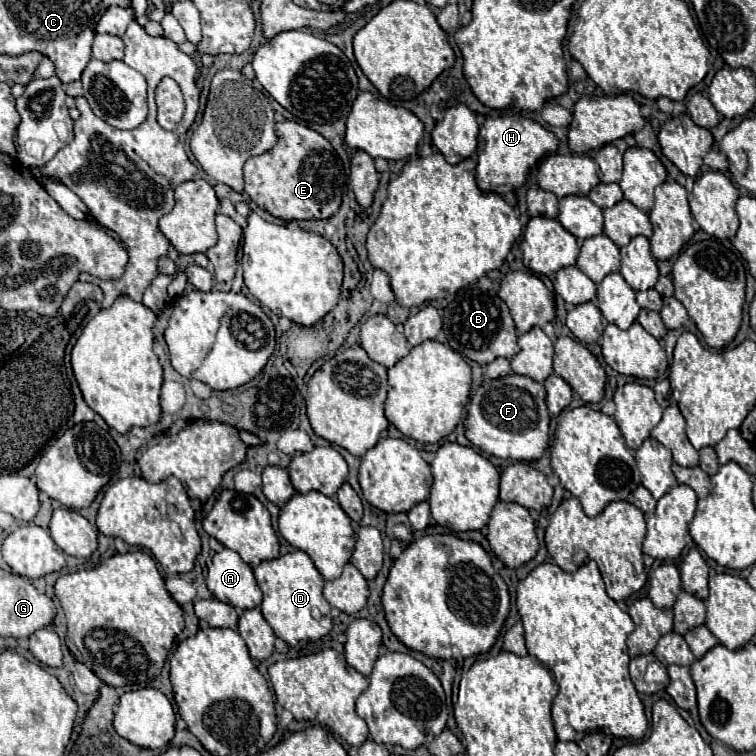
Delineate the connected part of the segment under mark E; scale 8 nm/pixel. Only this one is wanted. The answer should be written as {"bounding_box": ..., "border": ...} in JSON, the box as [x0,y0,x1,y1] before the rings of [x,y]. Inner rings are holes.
{"bounding_box":[243,121,345,221],"border":[[[281,121],[275,125],[275,131],[279,137],[277,145],[271,151],[267,151],[259,157],[251,157],[245,163],[245,189],[243,191],[261,209],[269,211],[271,215],[275,215],[279,219],[287,219],[287,221],[291,221],[291,219],[327,219],[327,217],[335,215],[341,205],[345,173],[343,173],[343,165],[339,165],[341,161],[337,159],[333,145],[321,133],[309,129],[307,125],[295,123],[295,121]]]}

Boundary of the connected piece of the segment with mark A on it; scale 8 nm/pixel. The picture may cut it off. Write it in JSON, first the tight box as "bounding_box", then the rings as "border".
{"bounding_box":[207,549,263,611],"border":[[[231,549],[213,555],[207,573],[207,587],[219,601],[229,603],[239,611],[253,609],[263,599],[251,567]]]}

